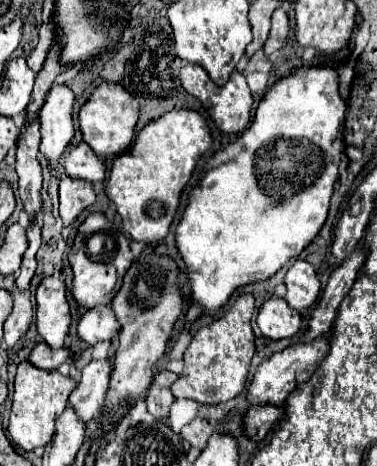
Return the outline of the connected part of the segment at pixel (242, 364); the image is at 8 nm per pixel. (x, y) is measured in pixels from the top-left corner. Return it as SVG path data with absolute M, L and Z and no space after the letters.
M242 294L220 320L196 332L188 350L184 352L184 370L172 384L172 394L176 398L190 398L198 404L220 404L236 398L244 390L254 356L254 334L250 326L252 314L254 296Z

